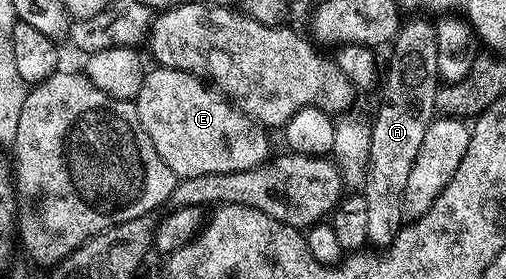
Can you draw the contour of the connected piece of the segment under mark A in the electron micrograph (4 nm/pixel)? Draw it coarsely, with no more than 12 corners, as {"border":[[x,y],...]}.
{"border":[[436,24],[390,44],[362,194],[373,248],[406,222],[404,194],[437,118]]}

